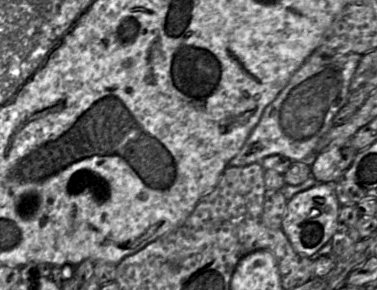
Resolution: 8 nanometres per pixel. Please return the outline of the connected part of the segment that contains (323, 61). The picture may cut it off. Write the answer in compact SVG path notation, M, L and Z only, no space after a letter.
M313 52L293 73L287 85L268 104L239 152L229 166L260 163L270 155L282 155L290 161L311 161L319 139L334 125L333 118L348 103L349 85L361 59L358 53L320 55Z

